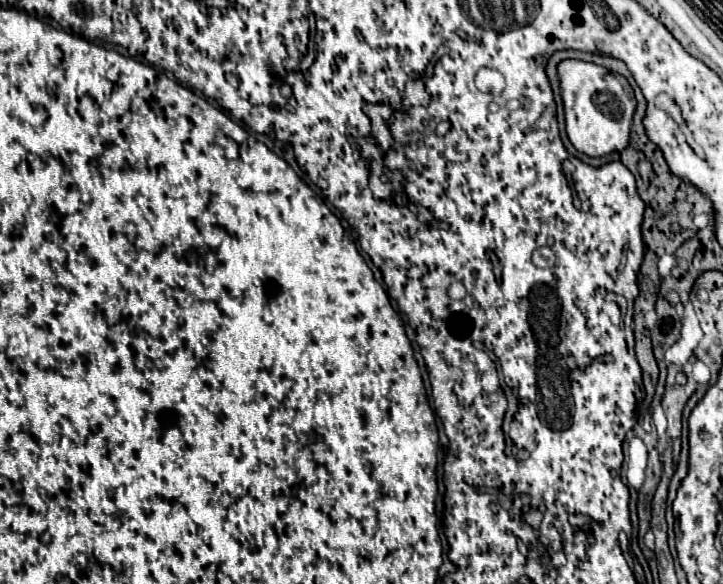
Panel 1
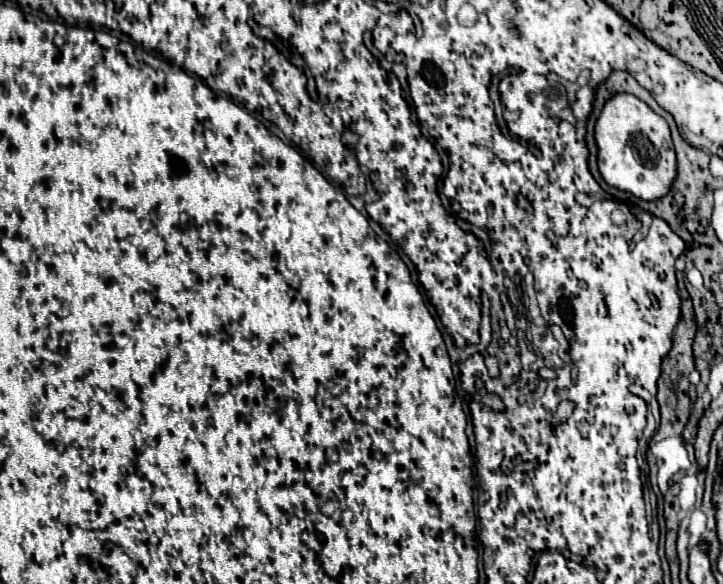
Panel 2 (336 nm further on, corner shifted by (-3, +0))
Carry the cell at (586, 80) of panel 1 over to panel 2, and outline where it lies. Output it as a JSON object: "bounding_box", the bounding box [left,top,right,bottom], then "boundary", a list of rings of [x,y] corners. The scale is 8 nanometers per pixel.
{"bounding_box":[594,93,676,201],"boundary":[[[614,93],[596,119],[594,139],[598,145],[598,169],[608,185],[646,201],[654,201],[668,193],[672,177],[676,177],[676,155],[670,129],[644,101],[630,93]]]}

